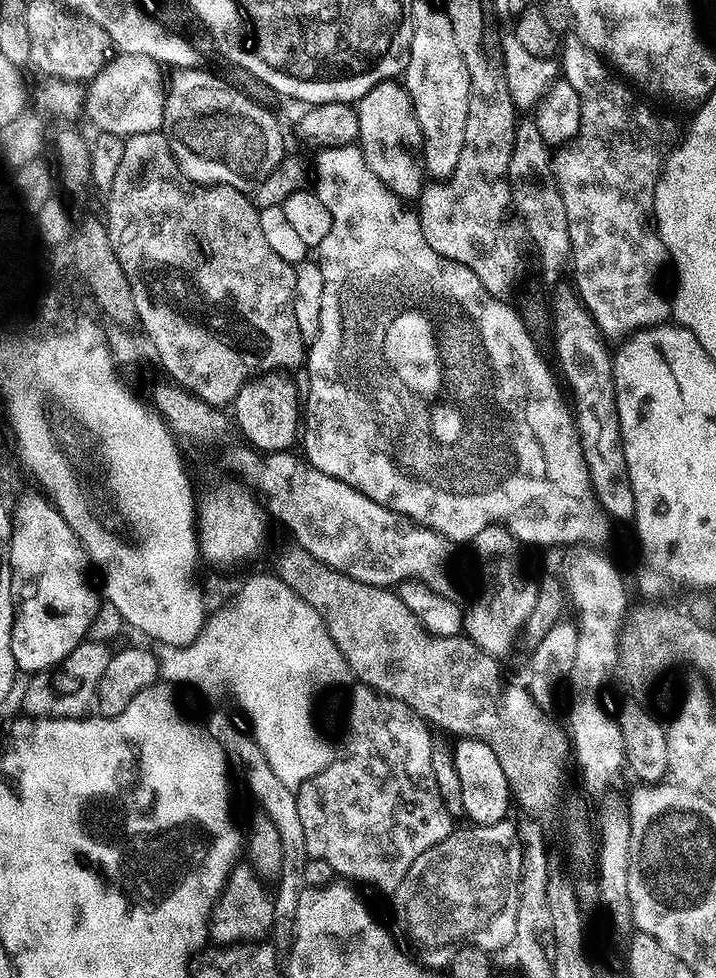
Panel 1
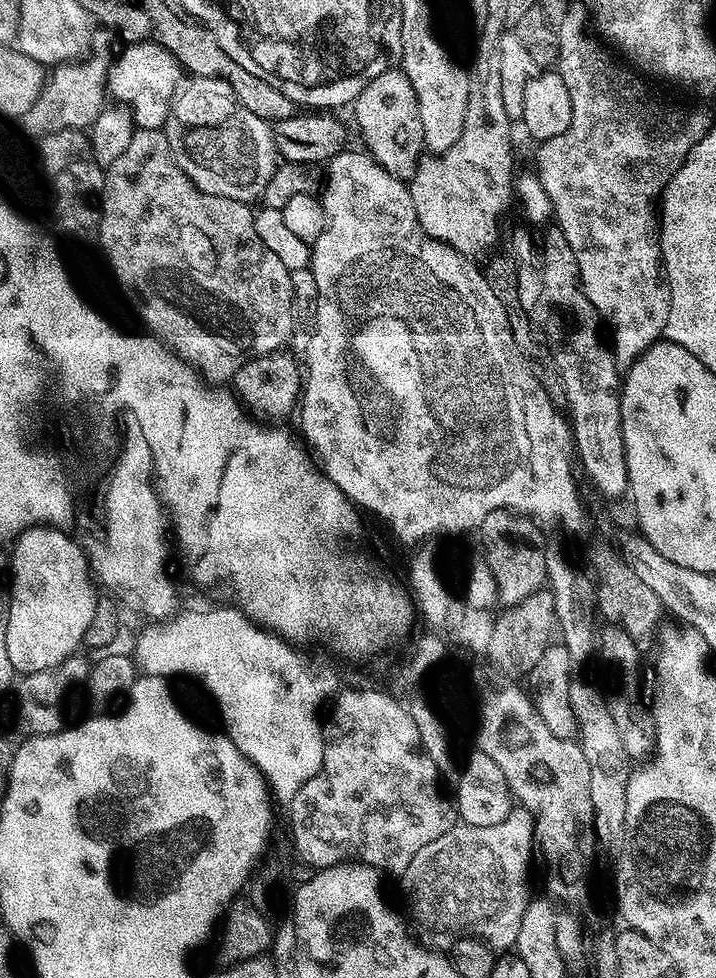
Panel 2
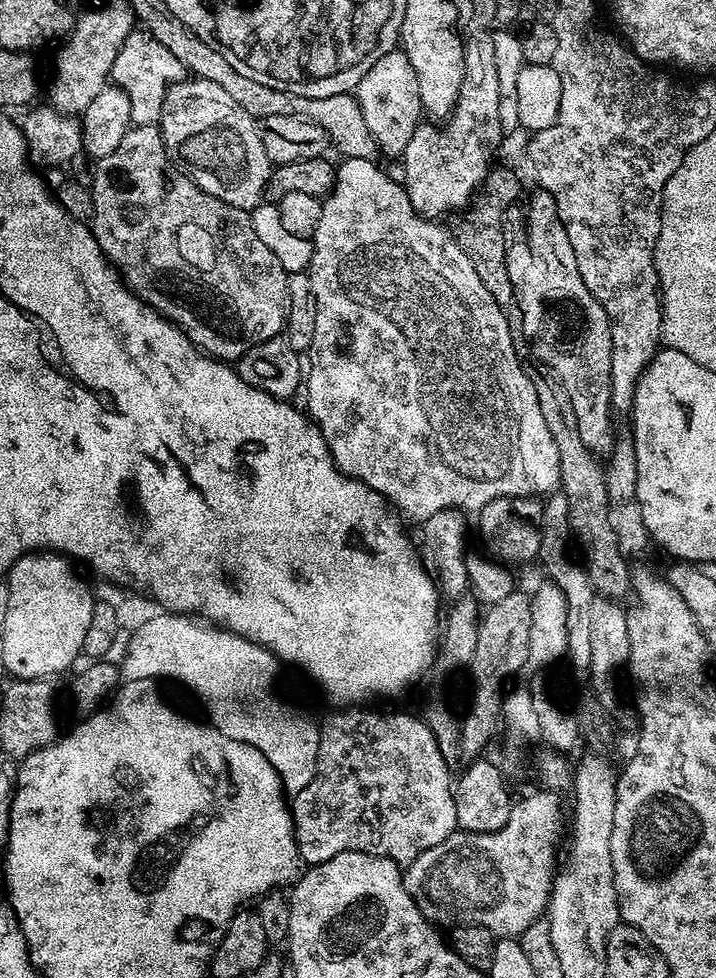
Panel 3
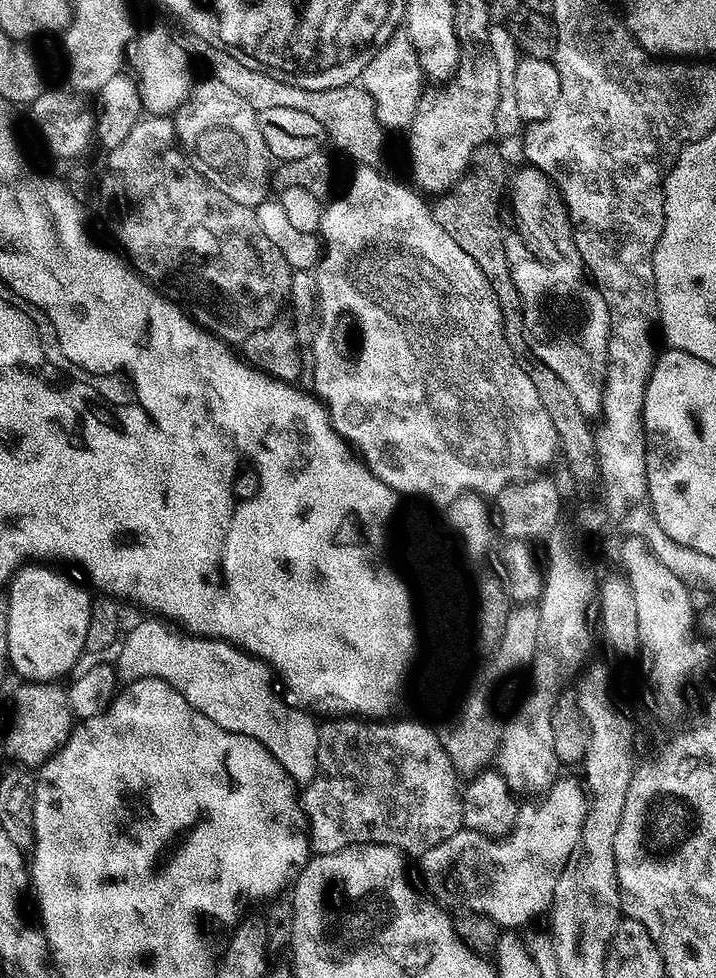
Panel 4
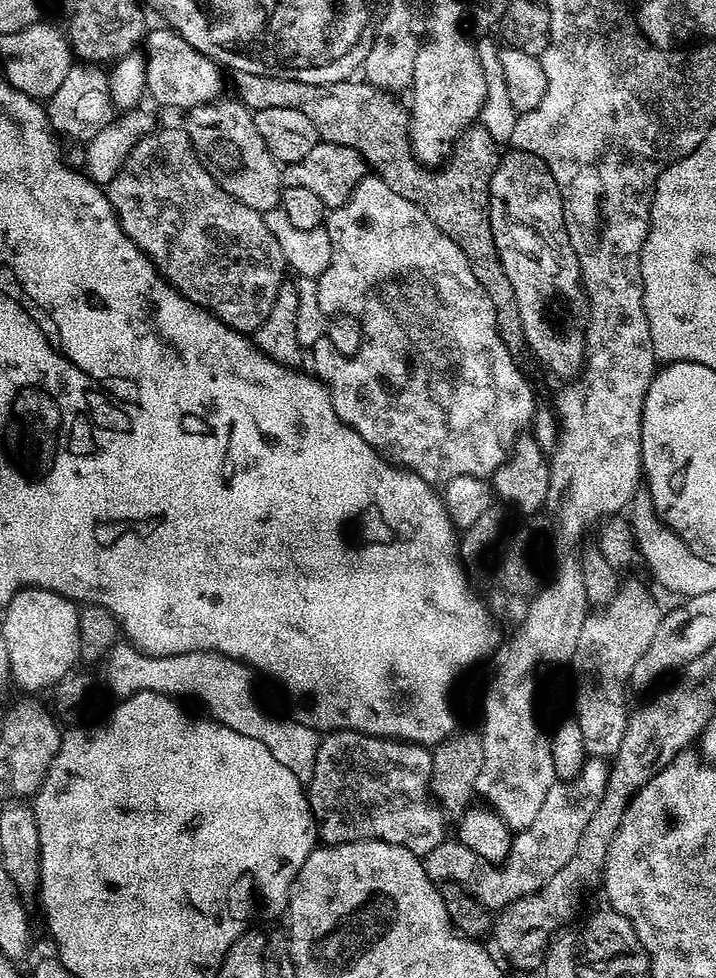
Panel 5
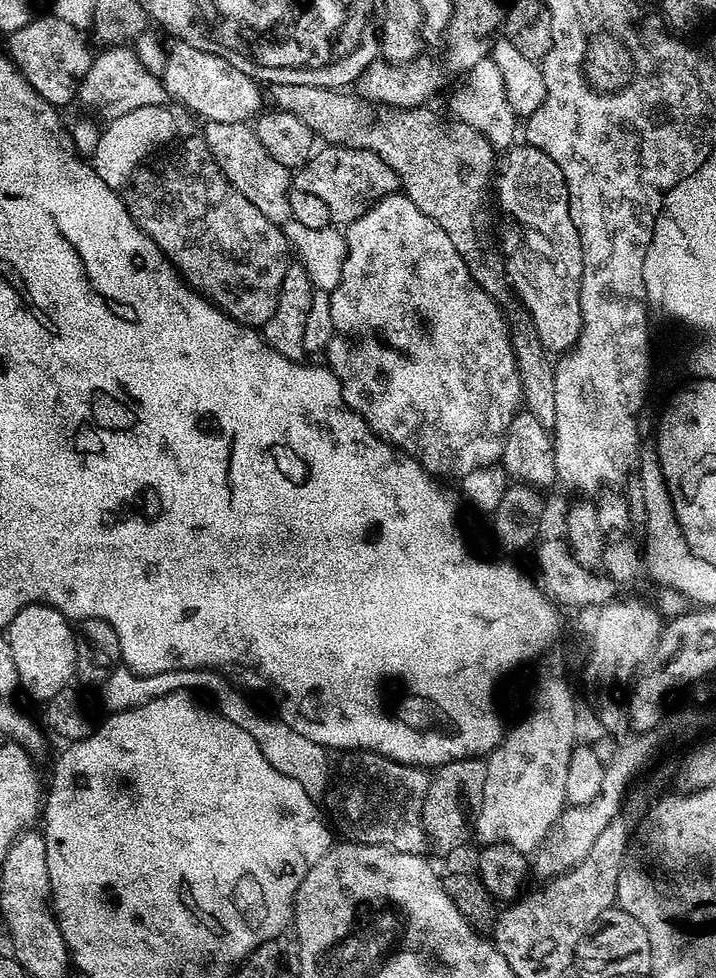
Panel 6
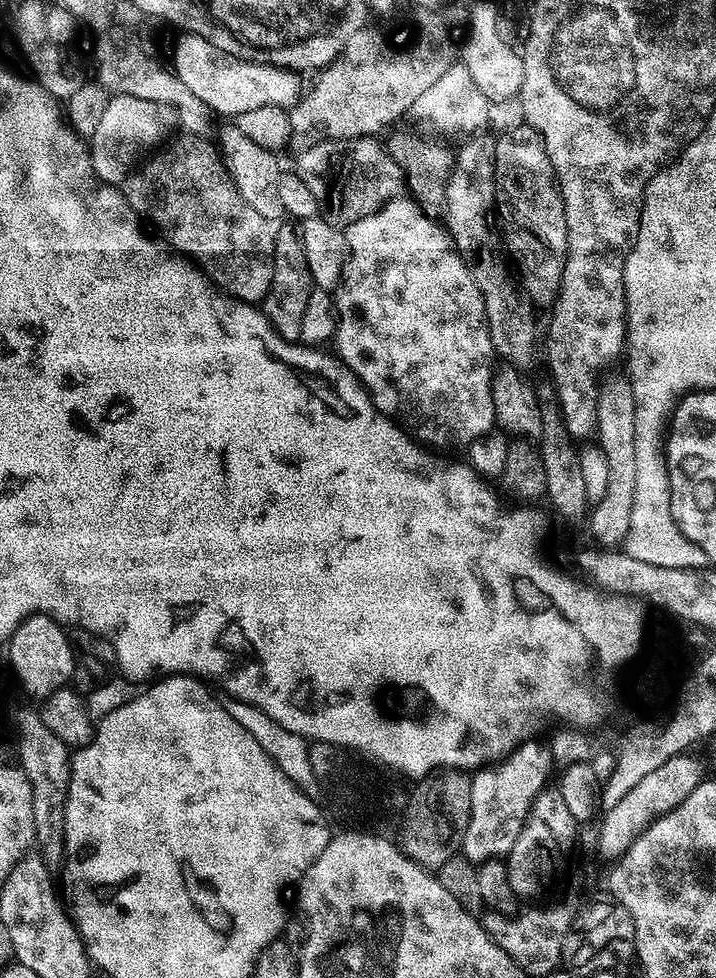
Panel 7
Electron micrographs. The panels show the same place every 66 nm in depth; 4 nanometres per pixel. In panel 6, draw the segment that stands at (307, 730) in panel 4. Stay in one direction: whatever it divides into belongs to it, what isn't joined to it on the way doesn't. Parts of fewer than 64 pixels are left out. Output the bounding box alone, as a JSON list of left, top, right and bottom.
[98,666,330,801]

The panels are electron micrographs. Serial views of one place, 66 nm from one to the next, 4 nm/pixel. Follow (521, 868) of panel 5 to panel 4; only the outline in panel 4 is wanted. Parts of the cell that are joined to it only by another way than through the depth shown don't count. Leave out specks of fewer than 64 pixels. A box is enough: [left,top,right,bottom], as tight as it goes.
[418,776,589,929]

